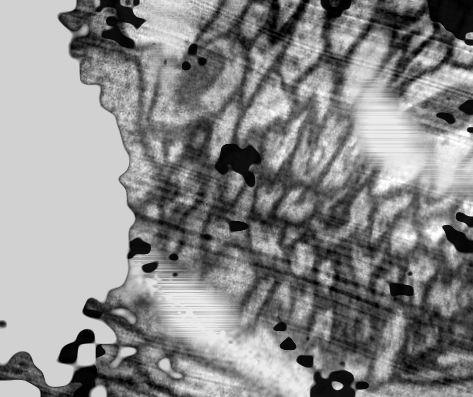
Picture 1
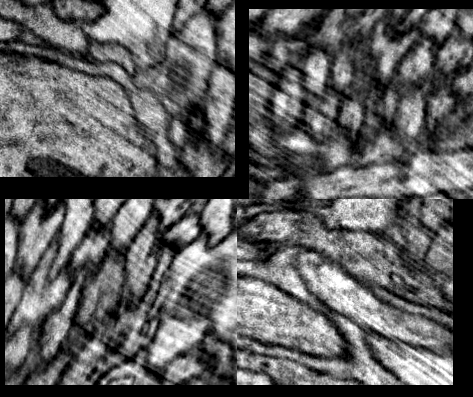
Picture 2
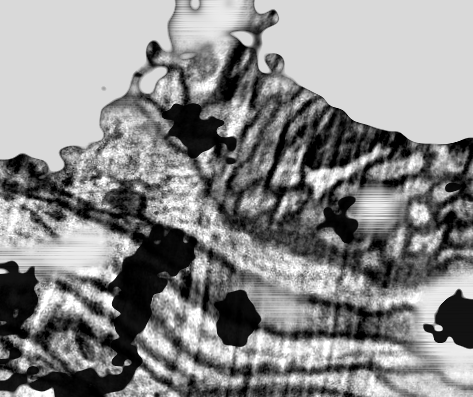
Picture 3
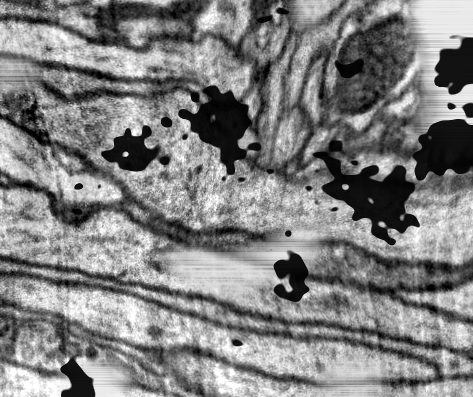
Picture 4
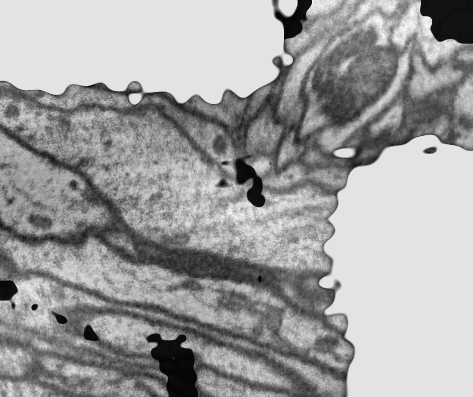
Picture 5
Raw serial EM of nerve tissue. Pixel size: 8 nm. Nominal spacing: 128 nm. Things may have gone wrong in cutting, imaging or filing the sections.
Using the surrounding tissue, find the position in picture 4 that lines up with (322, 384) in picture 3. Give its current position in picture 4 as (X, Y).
(373, 345)

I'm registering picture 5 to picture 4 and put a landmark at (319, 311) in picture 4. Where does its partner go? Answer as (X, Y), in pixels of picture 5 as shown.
(269, 329)

